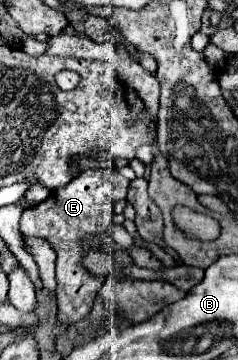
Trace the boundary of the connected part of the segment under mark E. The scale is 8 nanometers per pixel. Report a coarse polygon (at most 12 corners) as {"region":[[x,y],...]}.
{"region":[[89,169],[23,211],[57,253],[57,321],[85,319],[101,279],[83,235],[113,224],[113,169]]}

